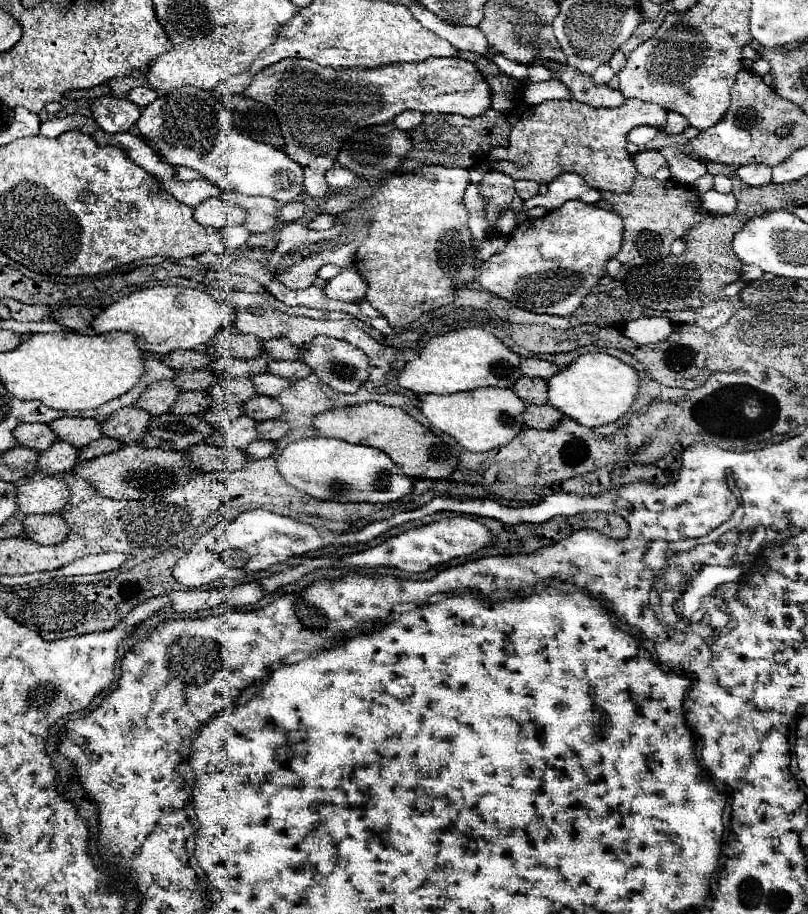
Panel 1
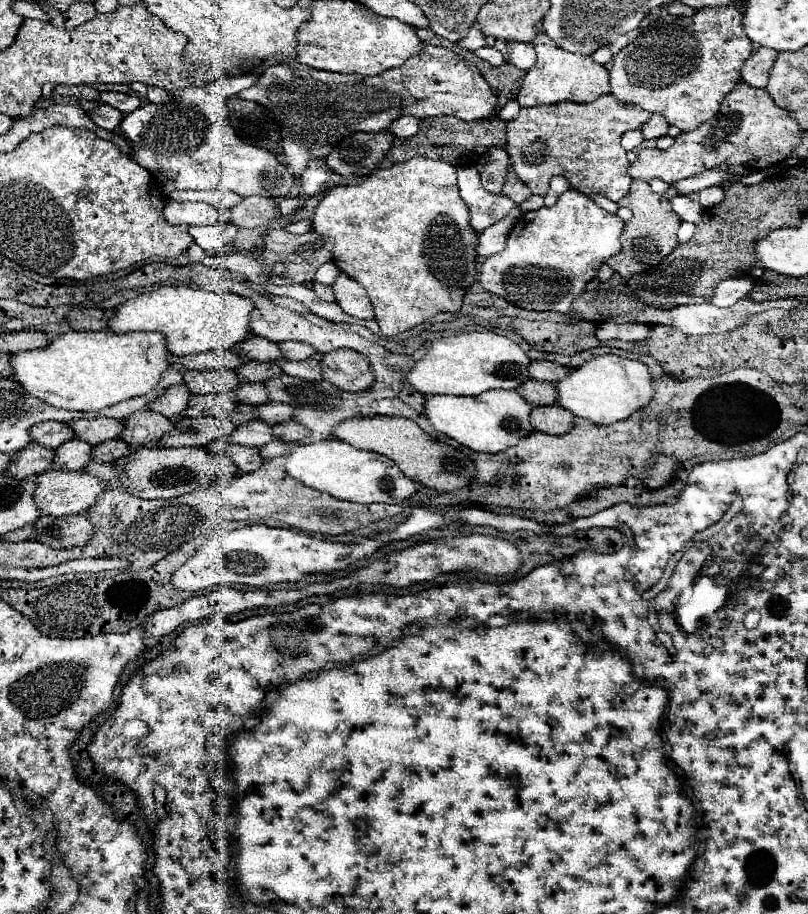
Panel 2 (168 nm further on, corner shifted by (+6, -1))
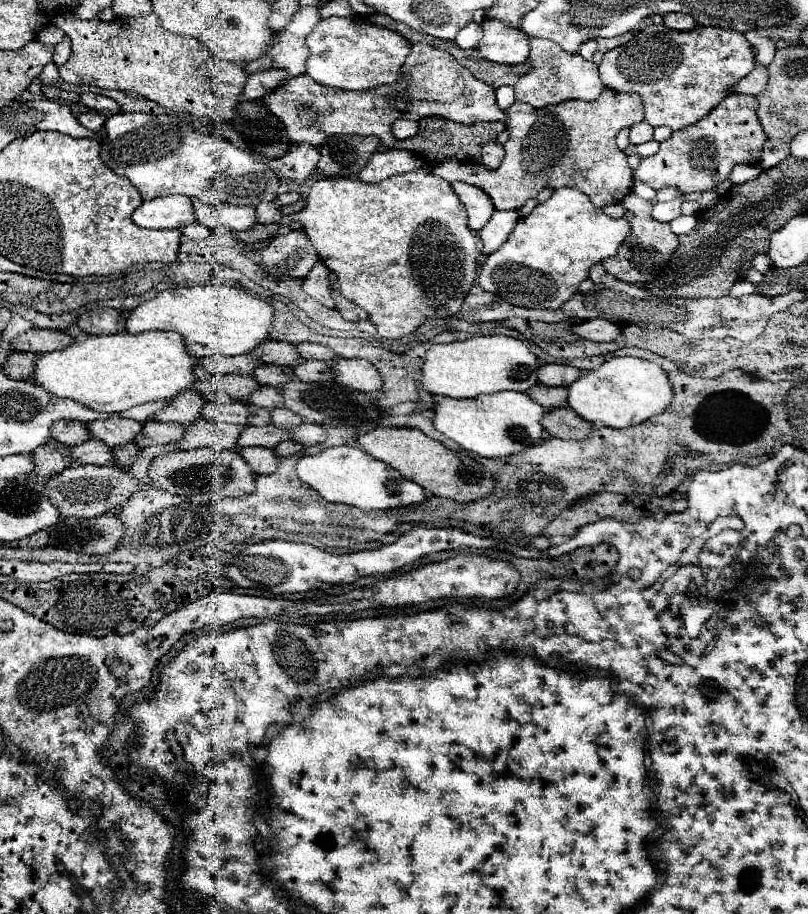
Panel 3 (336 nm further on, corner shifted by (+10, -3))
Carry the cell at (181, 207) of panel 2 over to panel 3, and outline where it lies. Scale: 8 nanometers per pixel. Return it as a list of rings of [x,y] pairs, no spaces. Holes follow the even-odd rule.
[[[161,196],[143,202],[131,216],[141,228],[183,228],[195,222],[191,200],[185,196]]]

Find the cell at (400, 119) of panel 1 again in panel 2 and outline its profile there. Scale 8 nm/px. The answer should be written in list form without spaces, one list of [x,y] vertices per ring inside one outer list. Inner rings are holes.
[[[401,116],[397,120],[393,120],[389,132],[397,138],[409,138],[413,134],[417,134],[419,130],[419,120],[415,116]]]

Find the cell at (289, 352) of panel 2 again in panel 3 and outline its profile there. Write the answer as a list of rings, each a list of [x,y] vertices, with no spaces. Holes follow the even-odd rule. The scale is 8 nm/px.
[[[297,344],[297,350],[305,360],[327,360],[327,362],[331,362],[331,360],[339,358],[331,348],[323,346],[323,344]]]

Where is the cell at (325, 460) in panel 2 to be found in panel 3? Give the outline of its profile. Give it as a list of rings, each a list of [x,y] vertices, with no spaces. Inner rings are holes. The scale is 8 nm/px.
[[[355,444],[325,448],[323,452],[313,454],[313,456],[301,456],[297,462],[297,476],[305,484],[315,488],[321,494],[321,498],[329,502],[349,504],[361,510],[401,508],[401,506],[421,504],[427,498],[425,490],[419,484],[405,480],[389,464],[369,456],[363,450],[357,450]]]

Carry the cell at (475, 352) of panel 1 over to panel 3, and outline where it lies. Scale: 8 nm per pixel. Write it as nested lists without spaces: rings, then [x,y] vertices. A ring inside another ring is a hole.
[[[479,336],[463,342],[433,344],[427,350],[425,364],[421,368],[421,386],[429,394],[449,398],[477,398],[481,394],[495,394],[503,390],[527,392],[539,382],[539,366],[537,356],[523,340],[509,336]]]

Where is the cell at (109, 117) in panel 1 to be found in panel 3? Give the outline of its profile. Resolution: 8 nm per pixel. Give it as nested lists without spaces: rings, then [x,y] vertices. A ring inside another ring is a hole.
[[[85,112],[85,114],[77,116],[77,122],[81,126],[93,130],[93,132],[99,132],[103,128],[103,124],[105,124],[105,116],[99,114],[99,112]]]

